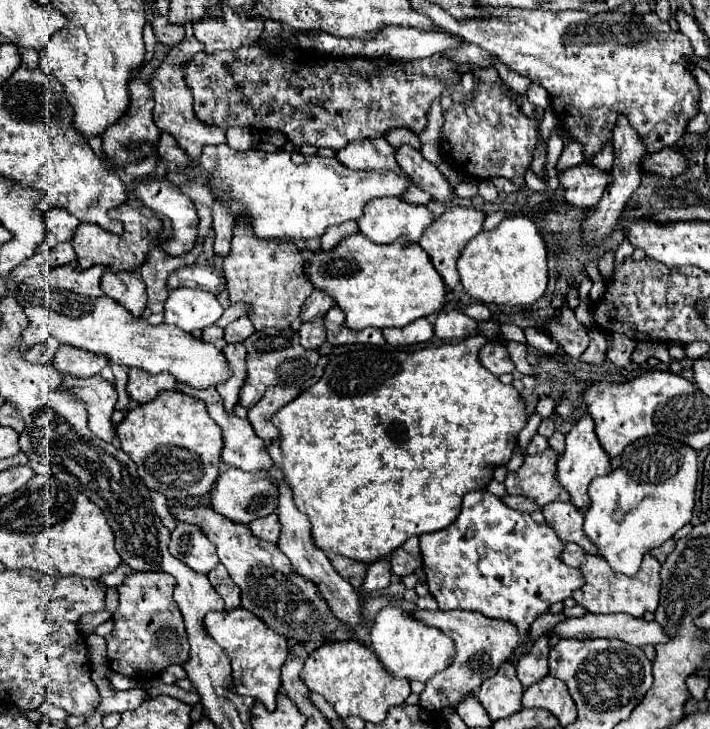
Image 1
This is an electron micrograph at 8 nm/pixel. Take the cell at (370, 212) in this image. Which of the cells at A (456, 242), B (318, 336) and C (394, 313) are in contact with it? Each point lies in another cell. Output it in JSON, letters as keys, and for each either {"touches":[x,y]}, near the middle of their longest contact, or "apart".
{"A":{"touches":[426,229]},"B":"apart","C":{"touches":[386,243]}}

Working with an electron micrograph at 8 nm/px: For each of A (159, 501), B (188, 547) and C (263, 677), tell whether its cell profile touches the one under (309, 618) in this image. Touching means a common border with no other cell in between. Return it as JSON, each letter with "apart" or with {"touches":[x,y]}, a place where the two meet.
{"A":{"touches":[170,513]},"B":{"touches":[204,536]},"C":{"touches":[263,621]}}

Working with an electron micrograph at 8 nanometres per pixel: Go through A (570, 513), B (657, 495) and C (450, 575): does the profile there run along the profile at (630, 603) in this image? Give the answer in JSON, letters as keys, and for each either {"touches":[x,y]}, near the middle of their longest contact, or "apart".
{"A":{"touches":[582,548]},"B":{"touches":[623,572]},"C":{"touches":[573,566]}}

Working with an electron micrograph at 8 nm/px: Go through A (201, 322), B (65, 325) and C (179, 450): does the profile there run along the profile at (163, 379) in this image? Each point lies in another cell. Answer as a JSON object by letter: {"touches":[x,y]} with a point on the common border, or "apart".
{"A":"apart","B":{"touches":[156,373]},"C":{"touches":[154,398]}}

